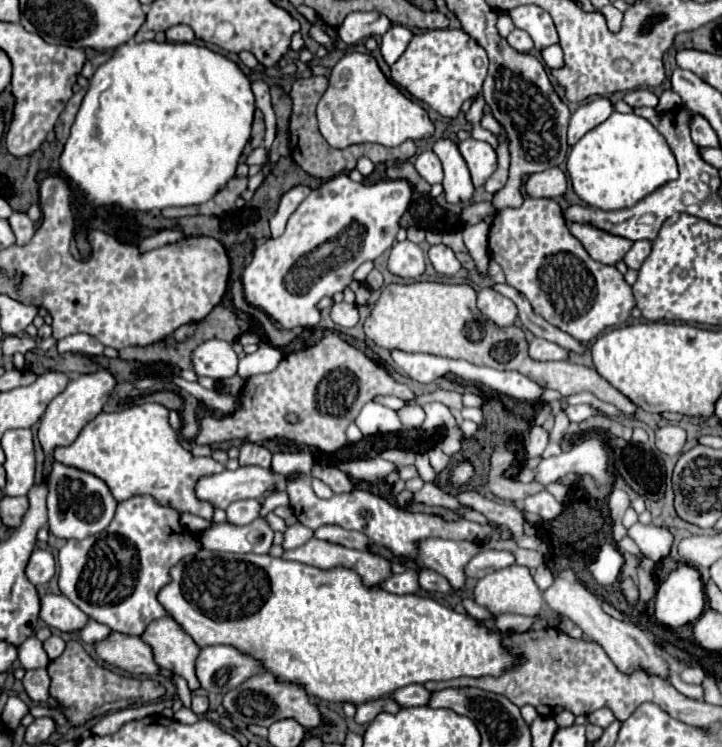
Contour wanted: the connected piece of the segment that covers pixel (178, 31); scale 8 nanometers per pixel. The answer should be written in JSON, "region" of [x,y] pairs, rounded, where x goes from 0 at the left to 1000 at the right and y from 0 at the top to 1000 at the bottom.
{"region":[[[247,32],[247,35],[230,40],[230,51],[238,56],[269,56],[269,43],[260,35]]]}

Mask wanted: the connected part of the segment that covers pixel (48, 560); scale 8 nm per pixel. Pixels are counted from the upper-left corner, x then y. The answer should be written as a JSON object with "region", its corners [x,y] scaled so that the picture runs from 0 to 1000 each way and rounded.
{"region":[[[47,736],[36,758],[36,771],[44,782],[64,782],[78,768],[78,752],[69,736]]]}

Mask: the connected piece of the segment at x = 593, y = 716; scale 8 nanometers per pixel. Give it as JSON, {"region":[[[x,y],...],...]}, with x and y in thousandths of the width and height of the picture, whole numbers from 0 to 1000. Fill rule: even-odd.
{"region":[[[842,948],[823,950],[823,953],[817,953],[812,961],[814,961],[814,969],[825,969],[825,972],[831,972],[831,975],[839,975],[839,972],[845,972],[845,969],[850,967],[850,956],[848,956]]]}

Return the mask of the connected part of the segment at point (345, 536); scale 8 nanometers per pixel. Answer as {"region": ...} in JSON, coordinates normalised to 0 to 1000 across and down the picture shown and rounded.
{"region":[[[446,704],[435,712],[435,718],[440,723],[452,723],[460,728],[471,728],[479,734],[490,734],[490,736],[510,736],[510,720],[501,718],[499,712],[485,712],[468,704]]]}

